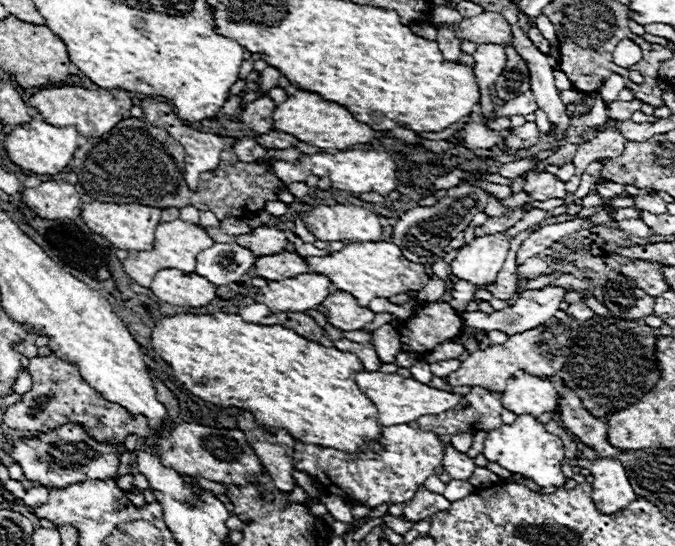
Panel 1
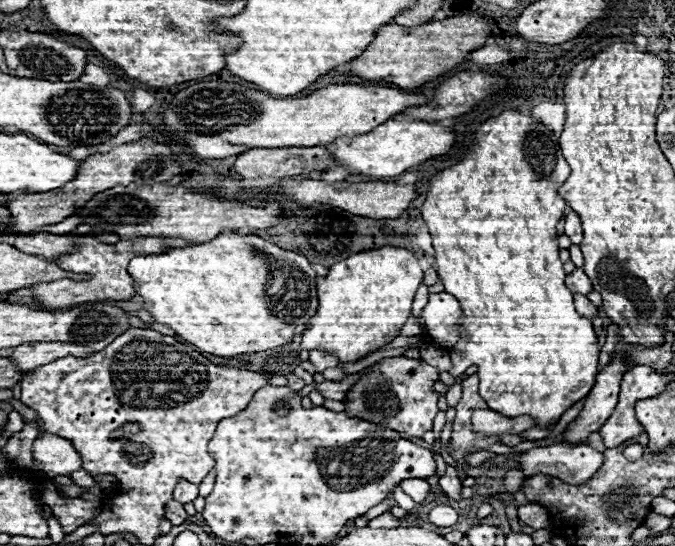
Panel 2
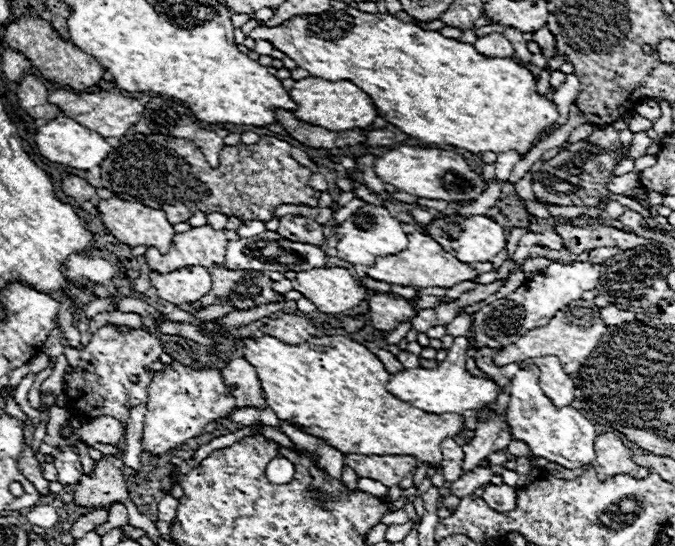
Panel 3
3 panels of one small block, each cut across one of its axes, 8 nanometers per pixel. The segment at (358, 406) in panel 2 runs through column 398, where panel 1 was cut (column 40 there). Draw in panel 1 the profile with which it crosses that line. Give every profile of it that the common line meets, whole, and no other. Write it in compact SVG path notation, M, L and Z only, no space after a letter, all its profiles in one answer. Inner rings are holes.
M56 354L50 356L36 356L28 364L30 376L32 376L32 388L30 392L22 394L20 402L8 406L4 410L4 424L12 430L20 430L24 434L34 432L48 432L62 424L76 422L80 424L90 438L96 442L110 442L120 444L128 434L136 434L140 438L150 438L156 434L154 428L148 426L148 418L142 414L130 414L126 408L116 406L114 402L108 402L98 394L82 376L76 364L70 364L62 360Z

